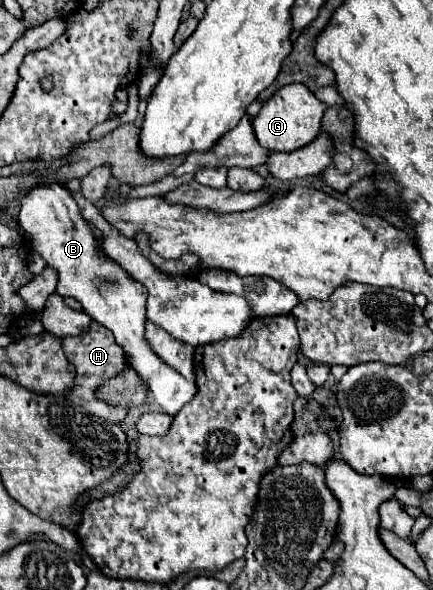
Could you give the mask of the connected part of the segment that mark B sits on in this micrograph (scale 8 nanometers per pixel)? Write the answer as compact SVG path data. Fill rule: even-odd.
M51 182L51 186L35 186L35 190L27 190L27 194L21 196L19 224L29 246L41 254L49 268L57 270L57 294L71 296L81 302L85 314L113 332L115 340L123 346L129 364L143 380L147 380L155 402L165 414L175 416L177 410L181 410L197 394L197 386L195 382L185 380L181 374L177 374L171 366L163 364L149 350L149 344L145 344L143 332L147 322L147 288L131 278L131 274L123 270L119 262L111 258L99 258L99 254L95 254L95 246L101 244L95 240L89 224L83 220L79 206L71 198L71 194L57 182Z

